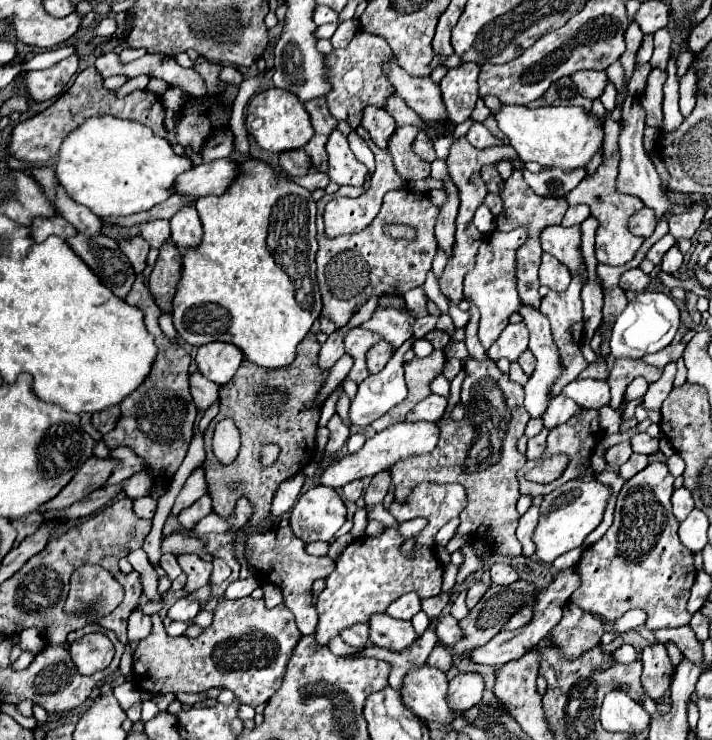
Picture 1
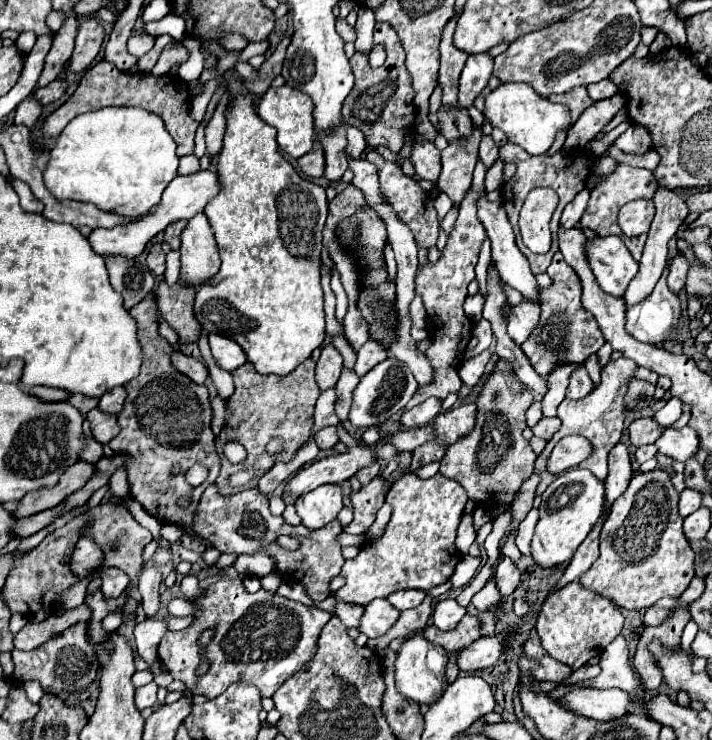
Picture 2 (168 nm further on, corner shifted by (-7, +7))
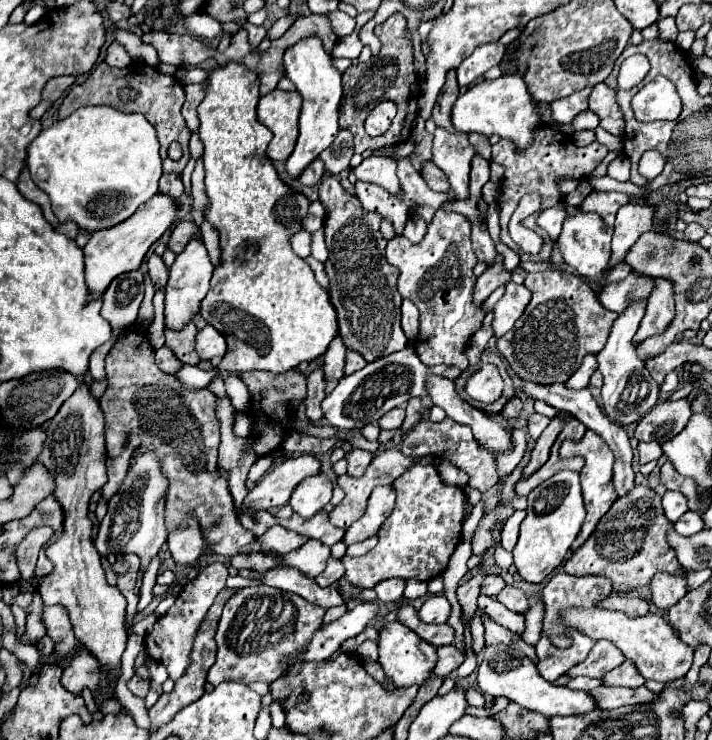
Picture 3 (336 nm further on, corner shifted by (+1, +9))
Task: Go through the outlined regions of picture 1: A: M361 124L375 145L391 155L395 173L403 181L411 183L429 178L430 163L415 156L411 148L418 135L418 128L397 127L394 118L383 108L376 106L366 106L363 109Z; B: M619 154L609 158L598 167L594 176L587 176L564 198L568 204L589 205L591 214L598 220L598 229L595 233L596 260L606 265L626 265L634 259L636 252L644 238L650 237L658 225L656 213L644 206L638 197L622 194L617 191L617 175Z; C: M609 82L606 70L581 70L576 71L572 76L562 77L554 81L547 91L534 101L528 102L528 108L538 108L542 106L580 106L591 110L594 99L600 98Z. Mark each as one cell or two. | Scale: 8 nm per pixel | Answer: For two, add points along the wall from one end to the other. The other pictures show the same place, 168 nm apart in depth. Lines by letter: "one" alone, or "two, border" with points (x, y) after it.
A: two, border (397, 127), (387, 138), (385, 149)
B: two, border (644, 206), (628, 221), (629, 230), (643, 239)
C: two, border (571, 76), (570, 79), (574, 86), (584, 96), (592, 100)

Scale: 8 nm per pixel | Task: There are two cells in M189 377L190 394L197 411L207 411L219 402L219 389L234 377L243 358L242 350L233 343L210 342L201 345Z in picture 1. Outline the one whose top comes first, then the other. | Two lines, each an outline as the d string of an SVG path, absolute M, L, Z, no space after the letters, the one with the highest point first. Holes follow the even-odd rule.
M210 342L197 350L194 367L216 385L224 385L234 377L243 358L242 350L233 343Z
M196 369L191 371L189 388L197 411L207 411L212 404L219 402L220 386L206 379L206 377Z

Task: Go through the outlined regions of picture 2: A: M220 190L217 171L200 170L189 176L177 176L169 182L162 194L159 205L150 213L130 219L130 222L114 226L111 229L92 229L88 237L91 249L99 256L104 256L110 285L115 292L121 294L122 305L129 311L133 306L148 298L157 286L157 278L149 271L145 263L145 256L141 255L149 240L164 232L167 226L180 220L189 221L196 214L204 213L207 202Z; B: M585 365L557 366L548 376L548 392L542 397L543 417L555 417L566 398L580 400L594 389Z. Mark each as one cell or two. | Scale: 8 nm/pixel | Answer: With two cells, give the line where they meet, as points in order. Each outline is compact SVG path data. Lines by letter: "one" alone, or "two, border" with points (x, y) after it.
A: two, border (105, 258), (110, 255), (136, 258)
B: two, border (578, 365), (568, 378), (565, 390), (566, 397)

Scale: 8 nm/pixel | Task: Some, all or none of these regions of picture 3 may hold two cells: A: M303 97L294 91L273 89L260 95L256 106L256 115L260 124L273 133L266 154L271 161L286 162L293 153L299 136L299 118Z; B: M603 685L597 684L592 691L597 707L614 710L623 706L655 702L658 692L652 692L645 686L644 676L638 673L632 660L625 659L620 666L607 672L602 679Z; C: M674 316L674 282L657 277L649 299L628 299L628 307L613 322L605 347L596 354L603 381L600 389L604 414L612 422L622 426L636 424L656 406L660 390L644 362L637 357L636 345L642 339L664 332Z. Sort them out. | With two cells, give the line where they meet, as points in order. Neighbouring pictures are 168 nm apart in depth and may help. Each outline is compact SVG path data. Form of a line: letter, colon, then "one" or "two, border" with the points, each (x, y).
A: one
B: two, border (603, 685), (633, 688), (644, 685)
C: two, border (647, 300), (644, 315), (640, 319), (635, 334), (631, 338), (635, 345)

